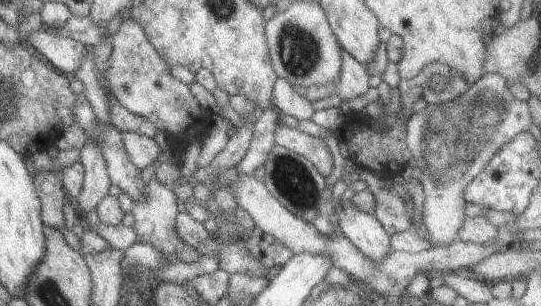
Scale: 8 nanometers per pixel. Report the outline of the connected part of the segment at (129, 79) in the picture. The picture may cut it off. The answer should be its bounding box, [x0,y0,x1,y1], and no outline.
[106,17,202,141]

